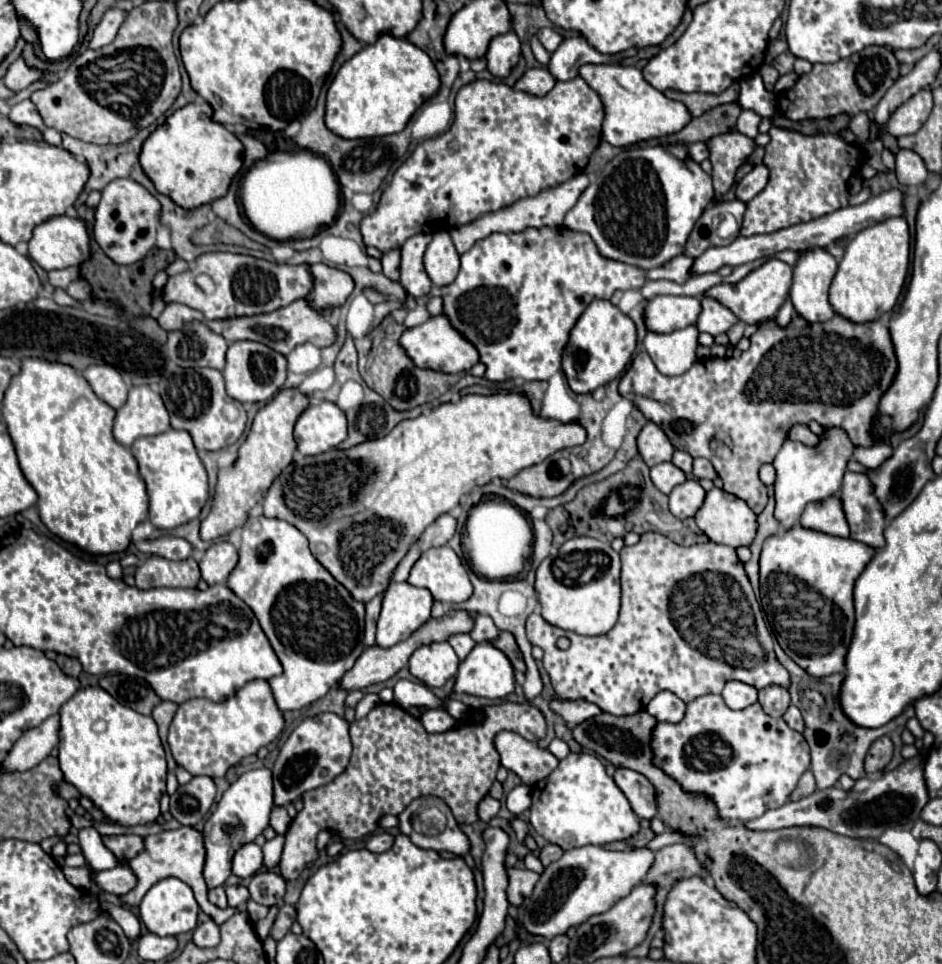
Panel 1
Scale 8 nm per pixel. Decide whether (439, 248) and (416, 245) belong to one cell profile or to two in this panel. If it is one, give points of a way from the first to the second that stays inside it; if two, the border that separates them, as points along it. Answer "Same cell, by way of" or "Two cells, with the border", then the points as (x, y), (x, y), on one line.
Two cells, with the border (432, 235), (431, 243), (427, 246), (423, 256), (423, 264), (428, 277), (431, 278), (431, 282), (434, 284), (434, 288)

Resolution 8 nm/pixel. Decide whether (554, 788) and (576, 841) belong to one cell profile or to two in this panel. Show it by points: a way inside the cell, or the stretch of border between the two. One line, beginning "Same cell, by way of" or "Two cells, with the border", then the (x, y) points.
Same cell, by way of (570, 792)

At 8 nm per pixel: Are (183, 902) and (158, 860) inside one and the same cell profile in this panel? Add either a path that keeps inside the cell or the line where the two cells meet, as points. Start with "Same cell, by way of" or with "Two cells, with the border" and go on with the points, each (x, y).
Two cells, with the border (138, 906), (143, 896), (159, 880), (173, 877), (178, 878), (181, 882), (185, 882), (185, 884), (191, 887), (198, 904), (197, 910)

